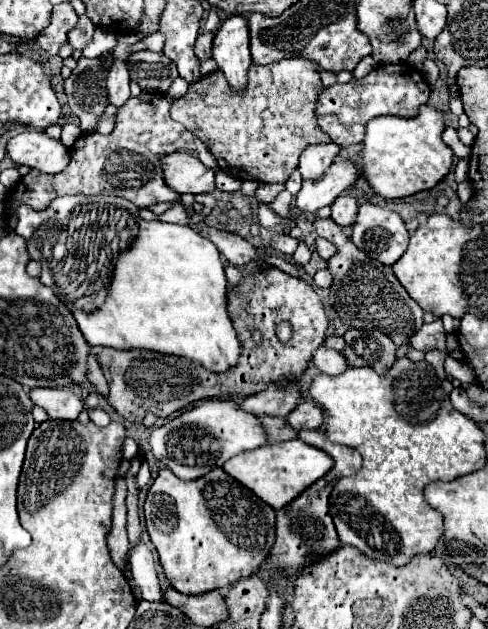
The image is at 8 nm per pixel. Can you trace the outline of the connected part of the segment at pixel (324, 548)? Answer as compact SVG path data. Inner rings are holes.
M305 429L299 431L299 439L303 439L305 443L319 447L321 451L329 453L335 461L333 469L321 477L317 483L313 483L307 491L303 491L295 501L291 501L287 507L283 507L281 511L277 511L277 539L275 539L275 547L271 551L271 565L267 569L267 583L271 579L275 579L279 573L283 573L285 569L293 569L295 575L299 575L303 571L305 565L309 565L311 561L319 561L325 555L329 555L331 551L335 551L341 541L337 537L333 519L329 515L329 493L335 487L335 483L343 477L355 475L361 469L361 455L359 451L347 447L347 445L337 445L333 441L327 439L327 435L321 429Z

